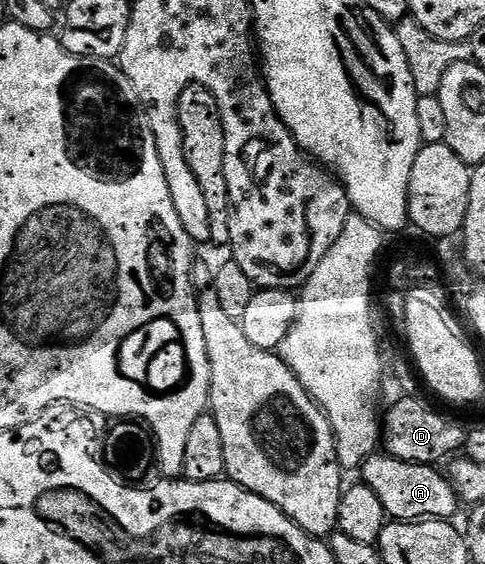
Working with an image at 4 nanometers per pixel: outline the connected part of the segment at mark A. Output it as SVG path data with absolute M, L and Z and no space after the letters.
M375 452L362 463L360 467L361 481L372 492L376 492L380 504L384 504L387 519L395 522L421 522L423 520L450 520L460 507L458 493L454 491L454 485L450 483L445 473L438 471L437 465L421 466L415 462L404 462L399 458L392 458L384 452Z

